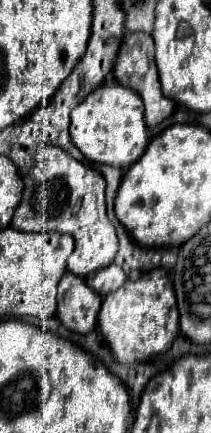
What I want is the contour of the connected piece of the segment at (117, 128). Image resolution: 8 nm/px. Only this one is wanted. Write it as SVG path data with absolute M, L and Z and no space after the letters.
M116 80L104 82L88 98L72 110L70 138L82 154L98 164L128 168L144 154L148 146L148 132L144 122L144 106L140 96Z

